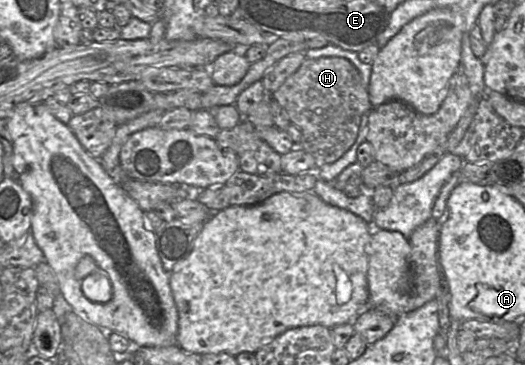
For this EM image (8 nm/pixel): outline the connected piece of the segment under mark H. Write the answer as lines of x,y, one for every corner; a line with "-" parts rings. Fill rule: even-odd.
342,57
306,58
271,98
281,105
291,123
302,132
299,147
314,157
317,168
334,163
352,147
362,115
373,108
358,69

